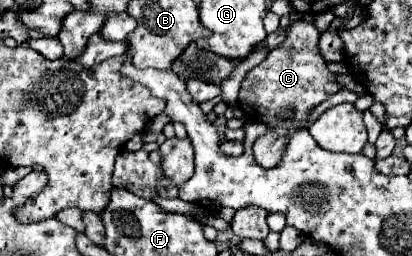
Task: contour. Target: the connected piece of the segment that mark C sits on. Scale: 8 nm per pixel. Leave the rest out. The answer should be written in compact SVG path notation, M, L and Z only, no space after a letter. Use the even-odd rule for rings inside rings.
M296 21L288 29L288 35L280 47L270 51L268 57L246 75L238 93L238 107L244 111L246 119L262 121L268 127L288 127L288 133L296 133L296 129L306 127L308 113L316 105L342 89L342 85L336 83L336 75L332 75L326 67L326 61L318 49L318 39L320 31L316 31L314 23ZM284 107L294 111L290 121L278 119Z

